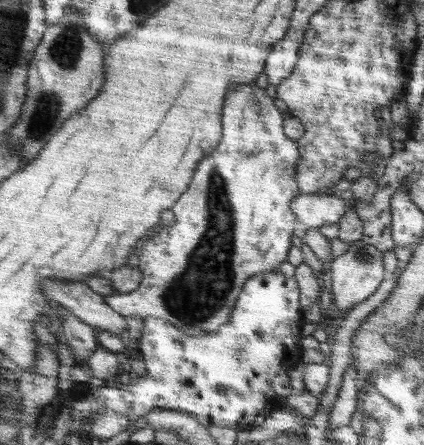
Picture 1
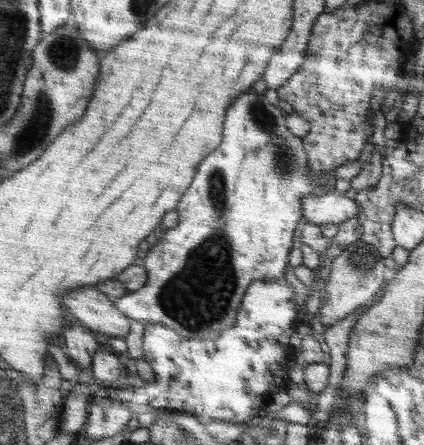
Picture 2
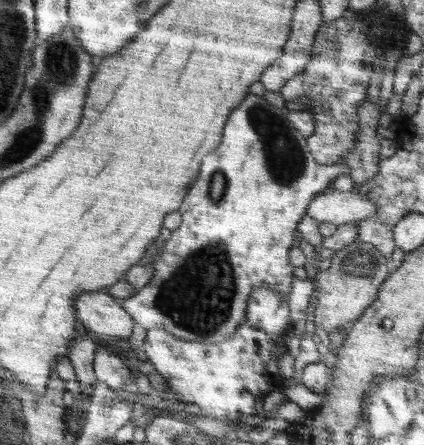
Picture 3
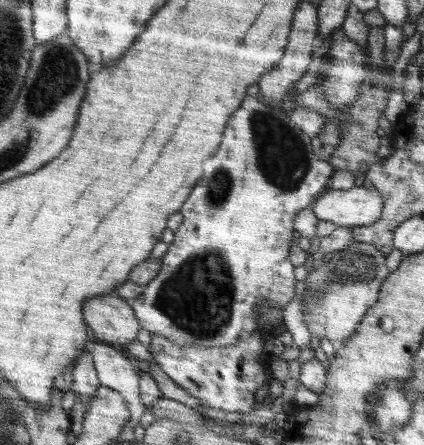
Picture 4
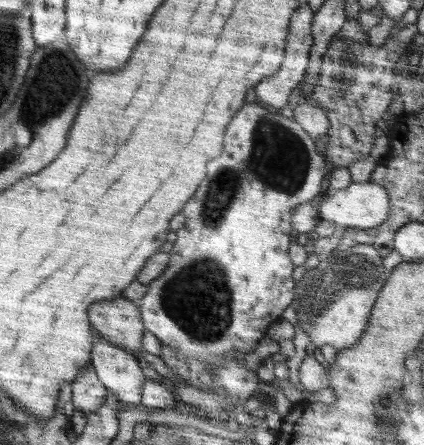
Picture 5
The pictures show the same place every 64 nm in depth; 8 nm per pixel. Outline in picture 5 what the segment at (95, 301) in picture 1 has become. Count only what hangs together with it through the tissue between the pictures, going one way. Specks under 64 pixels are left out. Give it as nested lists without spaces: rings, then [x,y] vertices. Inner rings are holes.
[[[120,296],[106,304],[94,304],[94,308],[90,308],[90,322],[96,328],[99,340],[131,352],[143,349],[145,328],[137,302]]]

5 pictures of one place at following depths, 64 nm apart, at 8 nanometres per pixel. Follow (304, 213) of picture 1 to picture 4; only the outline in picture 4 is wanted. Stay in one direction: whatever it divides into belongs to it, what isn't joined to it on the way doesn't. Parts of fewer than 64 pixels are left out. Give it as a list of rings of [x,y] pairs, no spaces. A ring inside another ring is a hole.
[[[364,185],[341,191],[327,189],[318,200],[312,203],[312,211],[318,220],[332,222],[338,227],[374,224],[382,216],[382,208],[384,208],[384,201],[382,201],[380,191],[374,187],[364,187]]]

